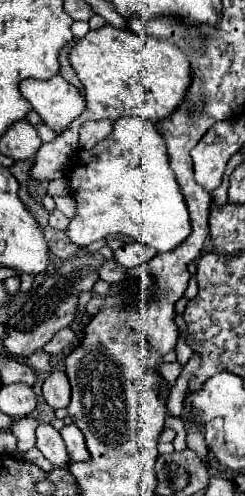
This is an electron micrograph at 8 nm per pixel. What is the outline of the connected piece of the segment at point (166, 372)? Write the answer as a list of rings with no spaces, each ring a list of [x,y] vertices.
[[[177,360],[175,362],[163,362],[163,364],[159,364],[157,372],[161,372],[161,376],[169,382],[169,386],[173,386],[177,376],[181,374],[181,364]]]

